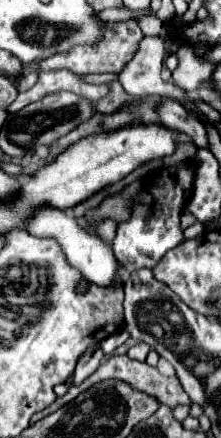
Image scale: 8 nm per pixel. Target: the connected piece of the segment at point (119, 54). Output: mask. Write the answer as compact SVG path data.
M125 20L117 24L109 24L111 28L105 32L105 38L97 46L77 46L71 52L55 54L43 62L39 62L37 72L49 72L53 68L65 68L73 74L87 74L87 72L119 72L131 58L133 52L137 52L137 44L143 38L143 32L135 20Z

